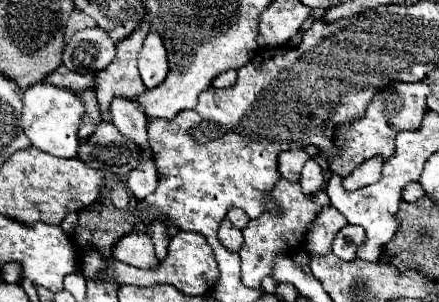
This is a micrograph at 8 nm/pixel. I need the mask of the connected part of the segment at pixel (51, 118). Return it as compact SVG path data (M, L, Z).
M45 81L31 85L23 93L23 113L21 113L21 117L23 117L25 135L29 137L29 141L35 149L45 151L49 155L65 157L65 159L77 155L77 147L79 147L77 129L79 129L83 113L85 113L85 107L75 97L73 91L49 85Z

